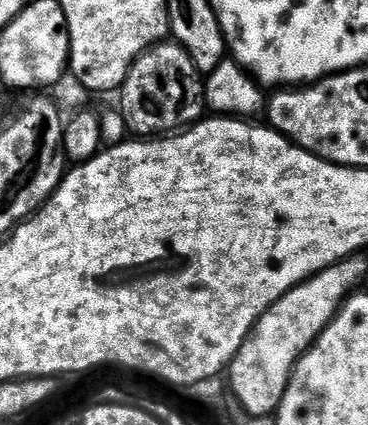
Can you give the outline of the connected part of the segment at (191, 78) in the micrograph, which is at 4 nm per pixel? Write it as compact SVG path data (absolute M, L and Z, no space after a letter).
M171 40L151 47L135 61L129 76L123 81L122 94L123 105L121 105L121 111L128 131L135 136L163 136L168 132L175 132L180 128L190 127L200 121L205 114L204 75L199 73L191 57L183 51L183 47Z

